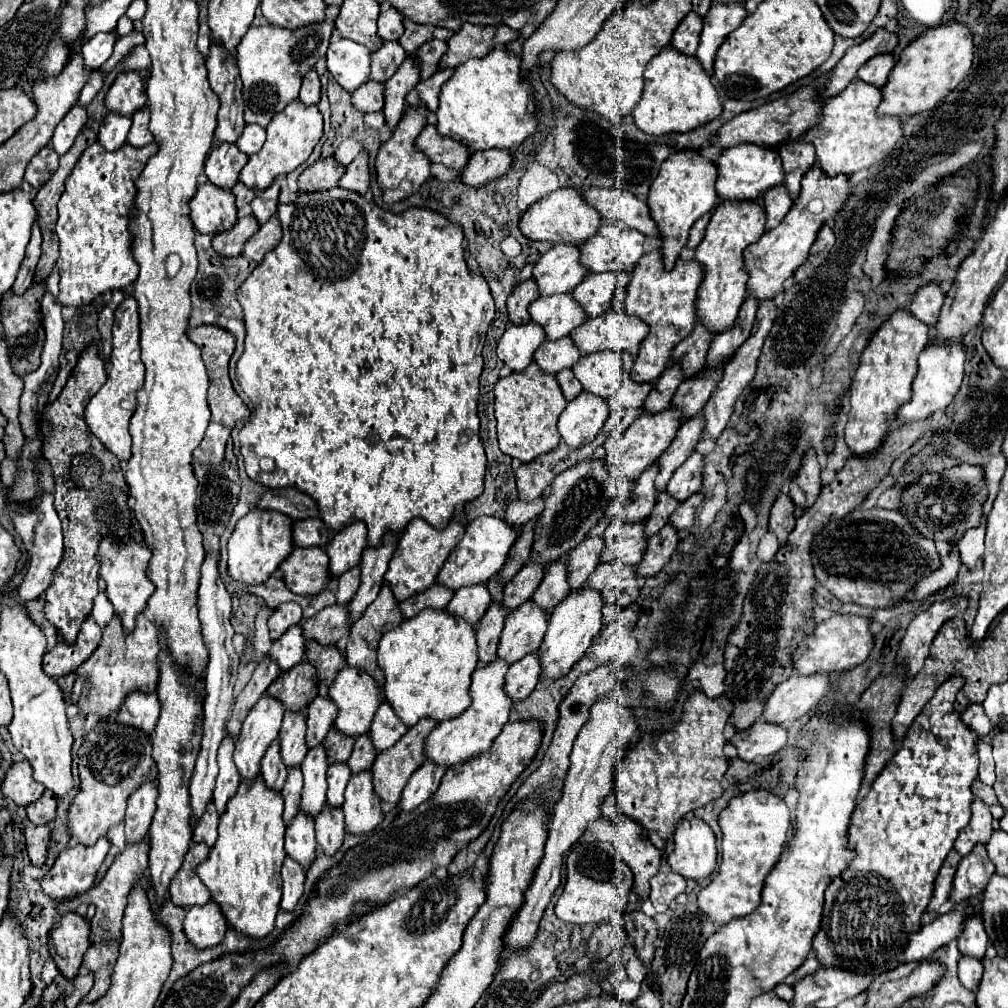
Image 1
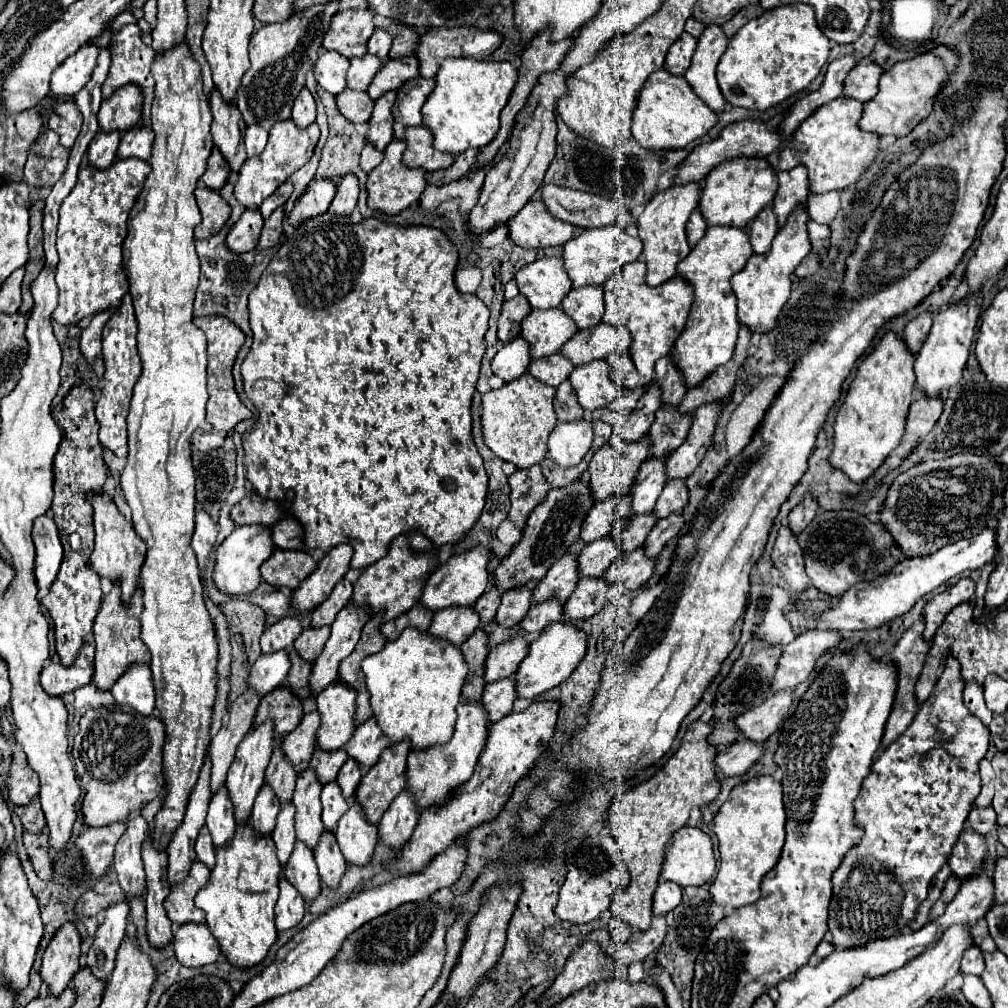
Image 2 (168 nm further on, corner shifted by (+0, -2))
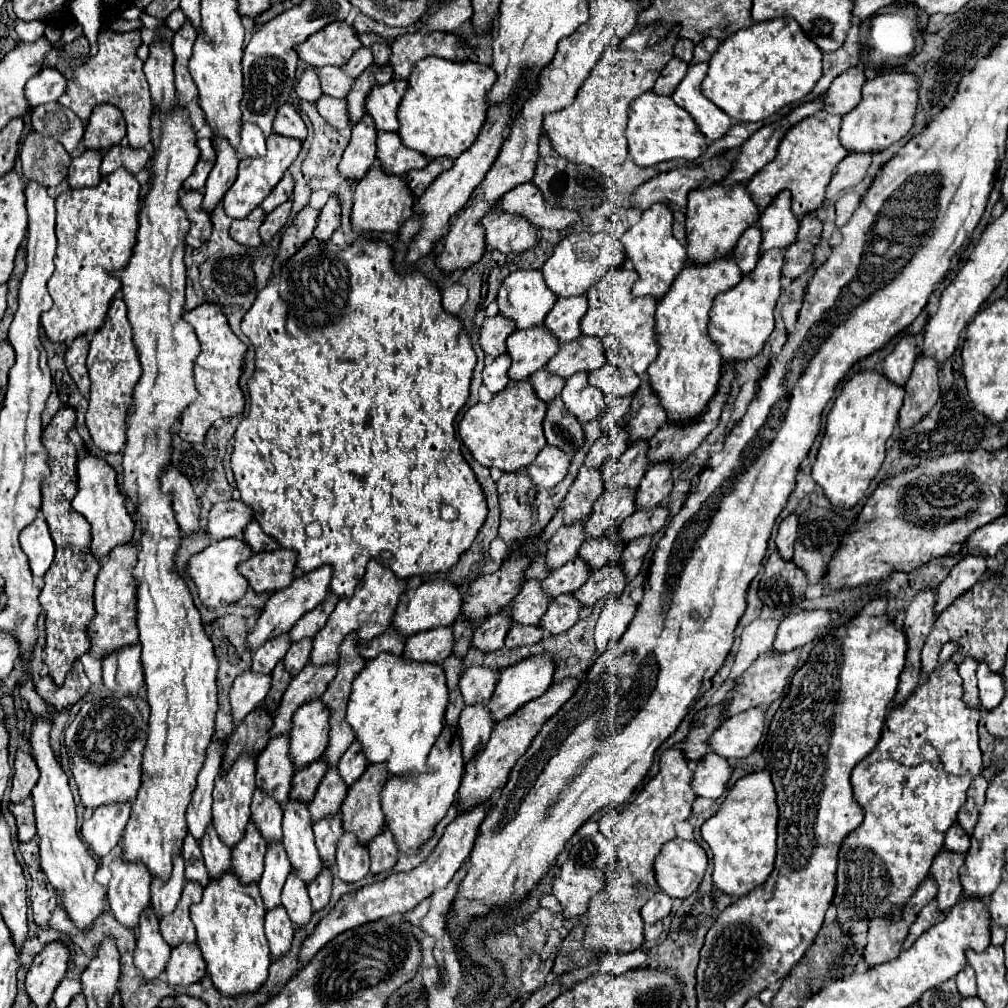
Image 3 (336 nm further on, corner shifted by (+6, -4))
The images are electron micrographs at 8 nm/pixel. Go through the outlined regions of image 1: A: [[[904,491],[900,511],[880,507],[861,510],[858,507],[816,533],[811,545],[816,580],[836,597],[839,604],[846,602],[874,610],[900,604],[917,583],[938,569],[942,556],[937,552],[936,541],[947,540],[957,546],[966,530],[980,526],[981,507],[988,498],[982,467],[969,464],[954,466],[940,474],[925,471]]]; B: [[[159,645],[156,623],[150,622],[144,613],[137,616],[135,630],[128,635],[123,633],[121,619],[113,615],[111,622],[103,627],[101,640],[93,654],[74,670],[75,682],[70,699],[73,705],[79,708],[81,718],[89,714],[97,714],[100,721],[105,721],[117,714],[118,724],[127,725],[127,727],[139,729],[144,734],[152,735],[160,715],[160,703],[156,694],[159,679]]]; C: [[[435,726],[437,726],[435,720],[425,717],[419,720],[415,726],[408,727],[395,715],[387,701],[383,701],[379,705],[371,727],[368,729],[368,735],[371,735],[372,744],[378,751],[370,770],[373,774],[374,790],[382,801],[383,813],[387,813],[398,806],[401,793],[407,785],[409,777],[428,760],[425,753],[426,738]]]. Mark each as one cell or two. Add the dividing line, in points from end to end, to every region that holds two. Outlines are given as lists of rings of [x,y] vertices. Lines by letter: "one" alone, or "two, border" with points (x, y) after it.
A: two, border (901, 510), (922, 535), (936, 540)
B: two, border (155, 691), (145, 692), (136, 690), (131, 692), (123, 701), (117, 714)
C: two, border (408, 727), (392, 745), (378, 752)

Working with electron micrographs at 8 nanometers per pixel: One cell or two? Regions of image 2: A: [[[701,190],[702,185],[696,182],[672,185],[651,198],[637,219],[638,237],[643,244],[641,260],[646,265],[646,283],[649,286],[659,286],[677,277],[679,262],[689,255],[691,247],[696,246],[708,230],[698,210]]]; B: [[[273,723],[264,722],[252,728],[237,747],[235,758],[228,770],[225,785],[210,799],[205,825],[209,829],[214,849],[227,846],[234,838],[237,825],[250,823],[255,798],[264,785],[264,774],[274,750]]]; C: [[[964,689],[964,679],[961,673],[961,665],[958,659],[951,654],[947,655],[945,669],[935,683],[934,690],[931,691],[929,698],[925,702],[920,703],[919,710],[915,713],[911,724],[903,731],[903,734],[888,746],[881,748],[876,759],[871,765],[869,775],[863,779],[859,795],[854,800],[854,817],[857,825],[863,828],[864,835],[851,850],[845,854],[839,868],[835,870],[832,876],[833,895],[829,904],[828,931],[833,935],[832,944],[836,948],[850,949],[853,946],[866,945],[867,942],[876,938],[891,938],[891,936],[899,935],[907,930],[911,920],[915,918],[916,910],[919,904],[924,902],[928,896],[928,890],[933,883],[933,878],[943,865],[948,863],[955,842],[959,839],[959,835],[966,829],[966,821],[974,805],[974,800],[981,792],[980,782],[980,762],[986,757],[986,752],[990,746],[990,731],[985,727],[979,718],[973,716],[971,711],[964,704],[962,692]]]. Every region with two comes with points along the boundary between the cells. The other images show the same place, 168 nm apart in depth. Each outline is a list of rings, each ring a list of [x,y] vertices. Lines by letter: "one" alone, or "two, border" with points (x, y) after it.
A: two, border (697, 209), (688, 217), (684, 227), (686, 241), (690, 247)
B: two, border (224, 785), (232, 805), (232, 814), (236, 825)
C: one

